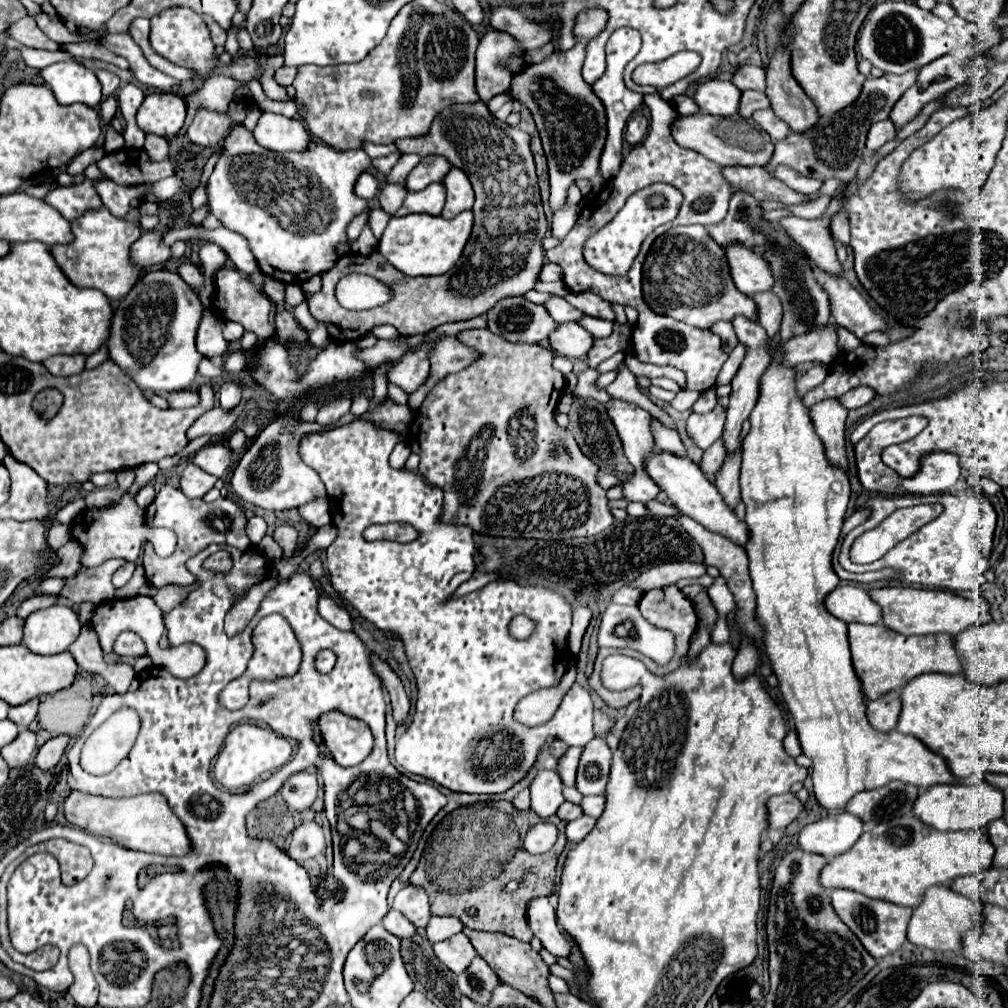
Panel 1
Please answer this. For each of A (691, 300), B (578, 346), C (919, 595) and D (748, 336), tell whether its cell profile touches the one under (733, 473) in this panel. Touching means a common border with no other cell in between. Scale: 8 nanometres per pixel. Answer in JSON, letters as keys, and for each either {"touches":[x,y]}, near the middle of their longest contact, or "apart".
{"A":"apart","B":"apart","C":"apart","D":{"touches":[734,450]}}

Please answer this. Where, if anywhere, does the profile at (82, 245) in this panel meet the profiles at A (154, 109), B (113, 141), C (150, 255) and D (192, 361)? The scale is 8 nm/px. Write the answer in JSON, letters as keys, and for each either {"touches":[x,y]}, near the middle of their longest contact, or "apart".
{"A":"apart","B":"apart","C":{"touches":[130,254]},"D":{"touches":[131,289]}}

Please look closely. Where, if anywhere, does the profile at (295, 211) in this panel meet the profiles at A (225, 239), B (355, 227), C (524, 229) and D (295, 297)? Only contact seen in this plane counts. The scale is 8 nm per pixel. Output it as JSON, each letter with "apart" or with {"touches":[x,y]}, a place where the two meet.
{"A":{"touches":[246,241]},"B":{"touches":[350,222]},"C":{"touches":[331,267]},"D":{"touches":[293,282]}}

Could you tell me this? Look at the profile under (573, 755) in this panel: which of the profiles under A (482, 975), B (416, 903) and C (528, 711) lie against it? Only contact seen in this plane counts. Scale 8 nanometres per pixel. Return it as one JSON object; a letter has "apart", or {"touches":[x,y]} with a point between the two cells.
{"A":"apart","B":"apart","C":"apart"}

